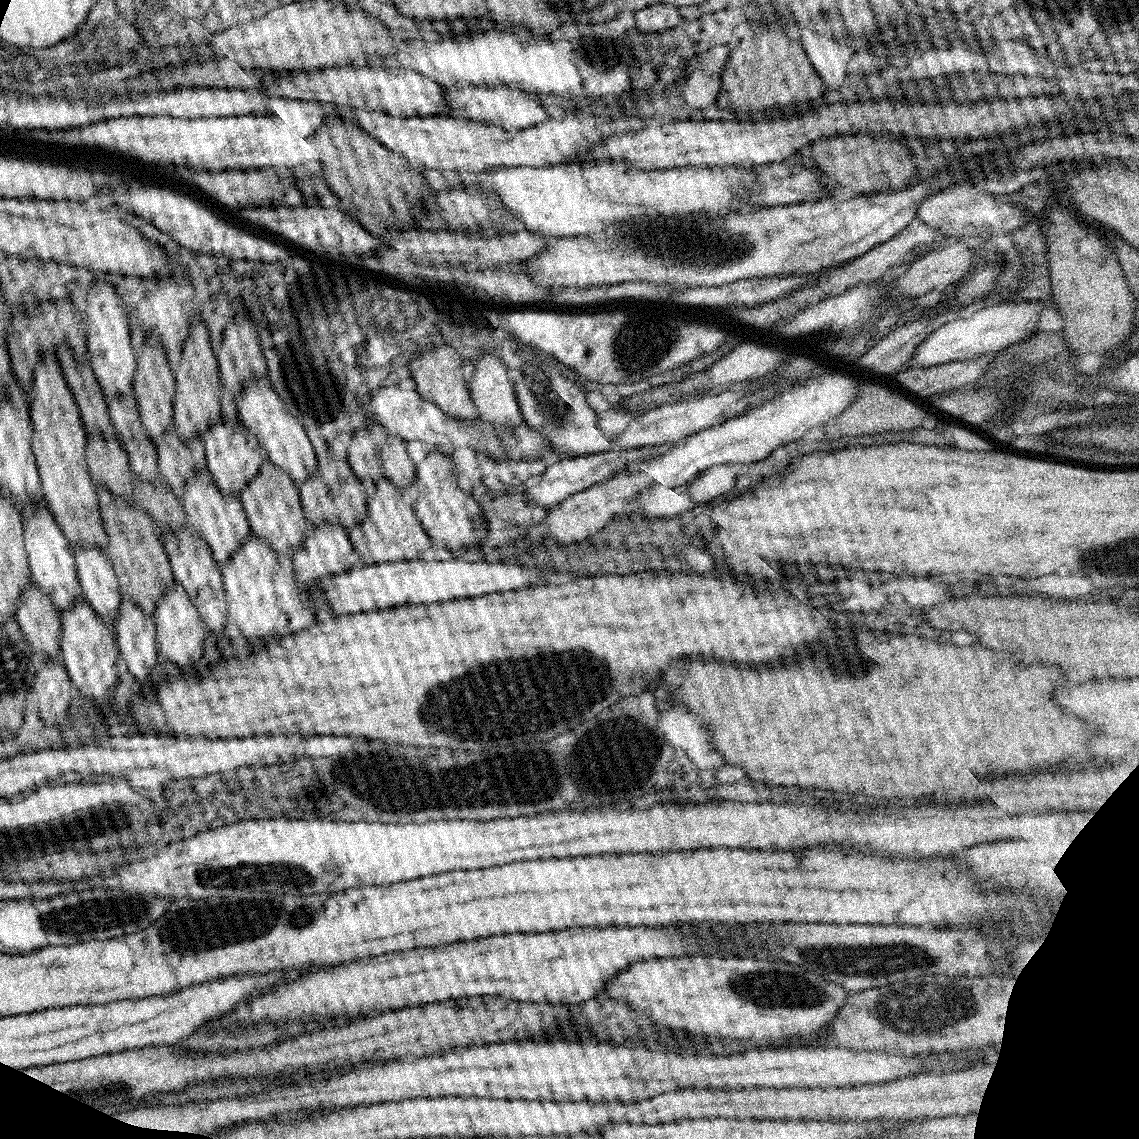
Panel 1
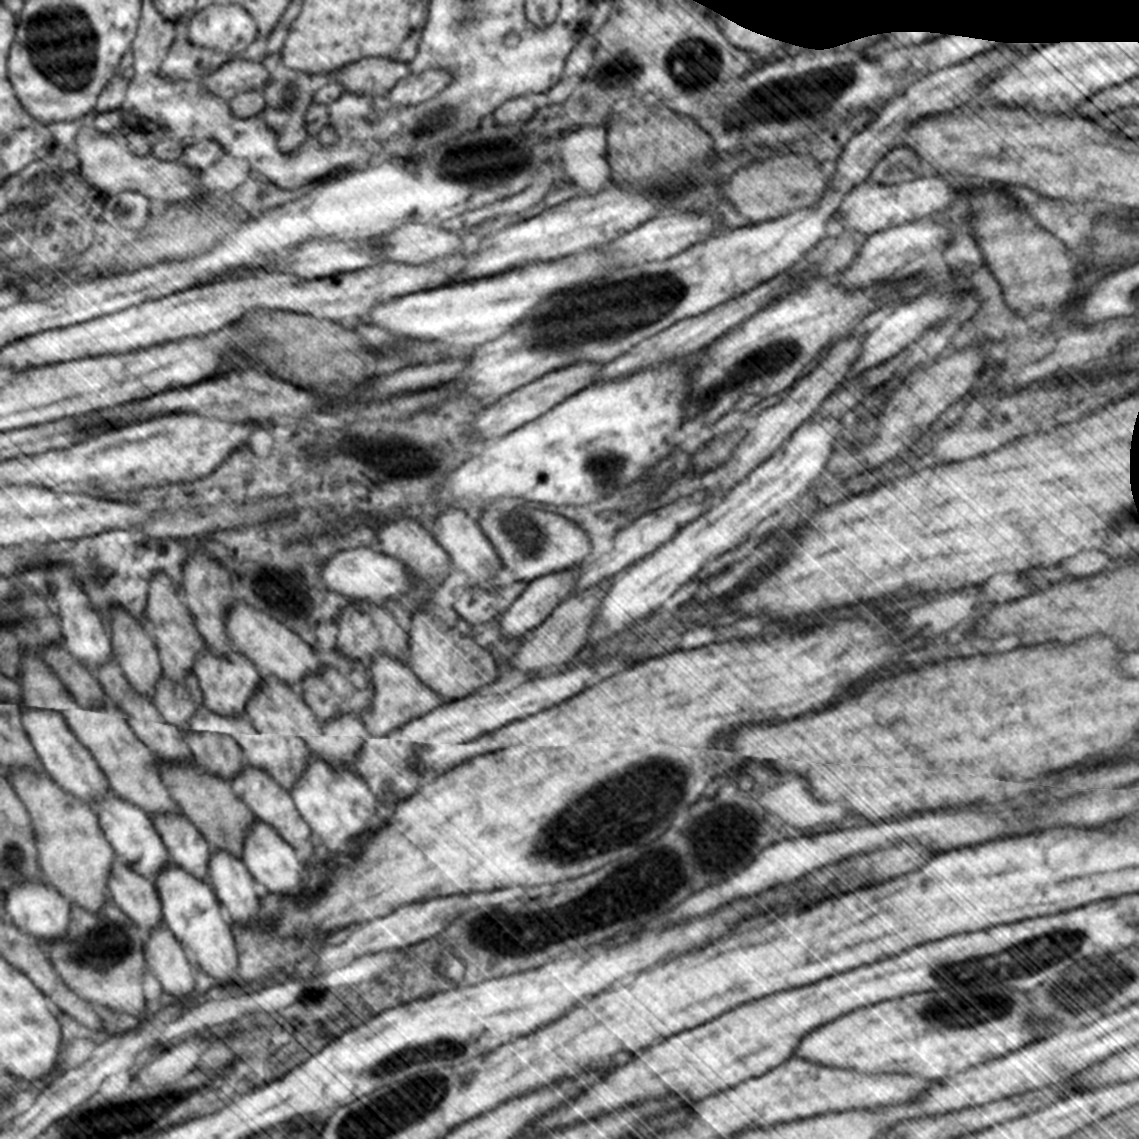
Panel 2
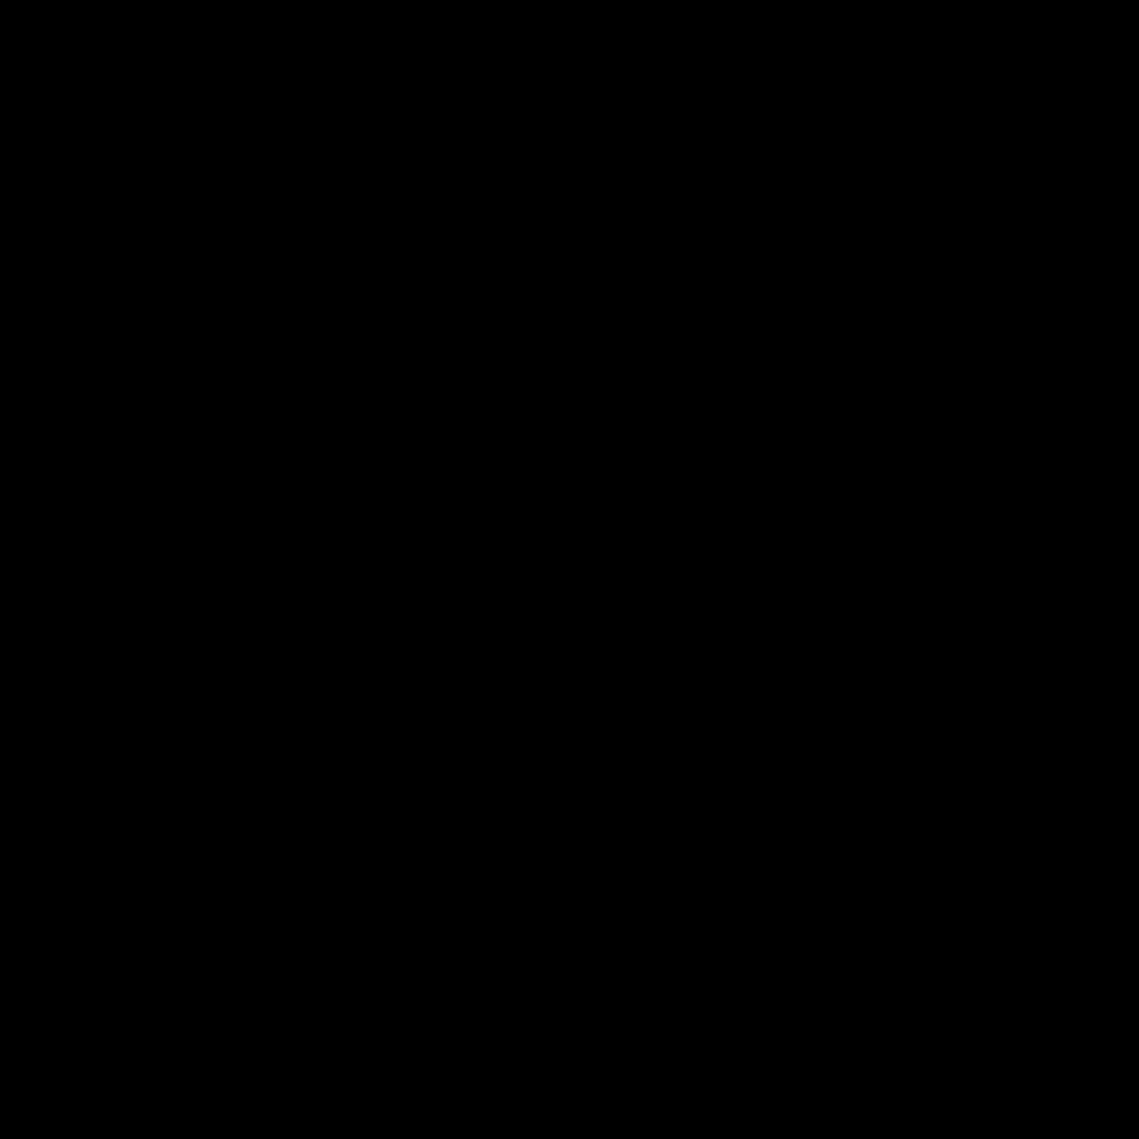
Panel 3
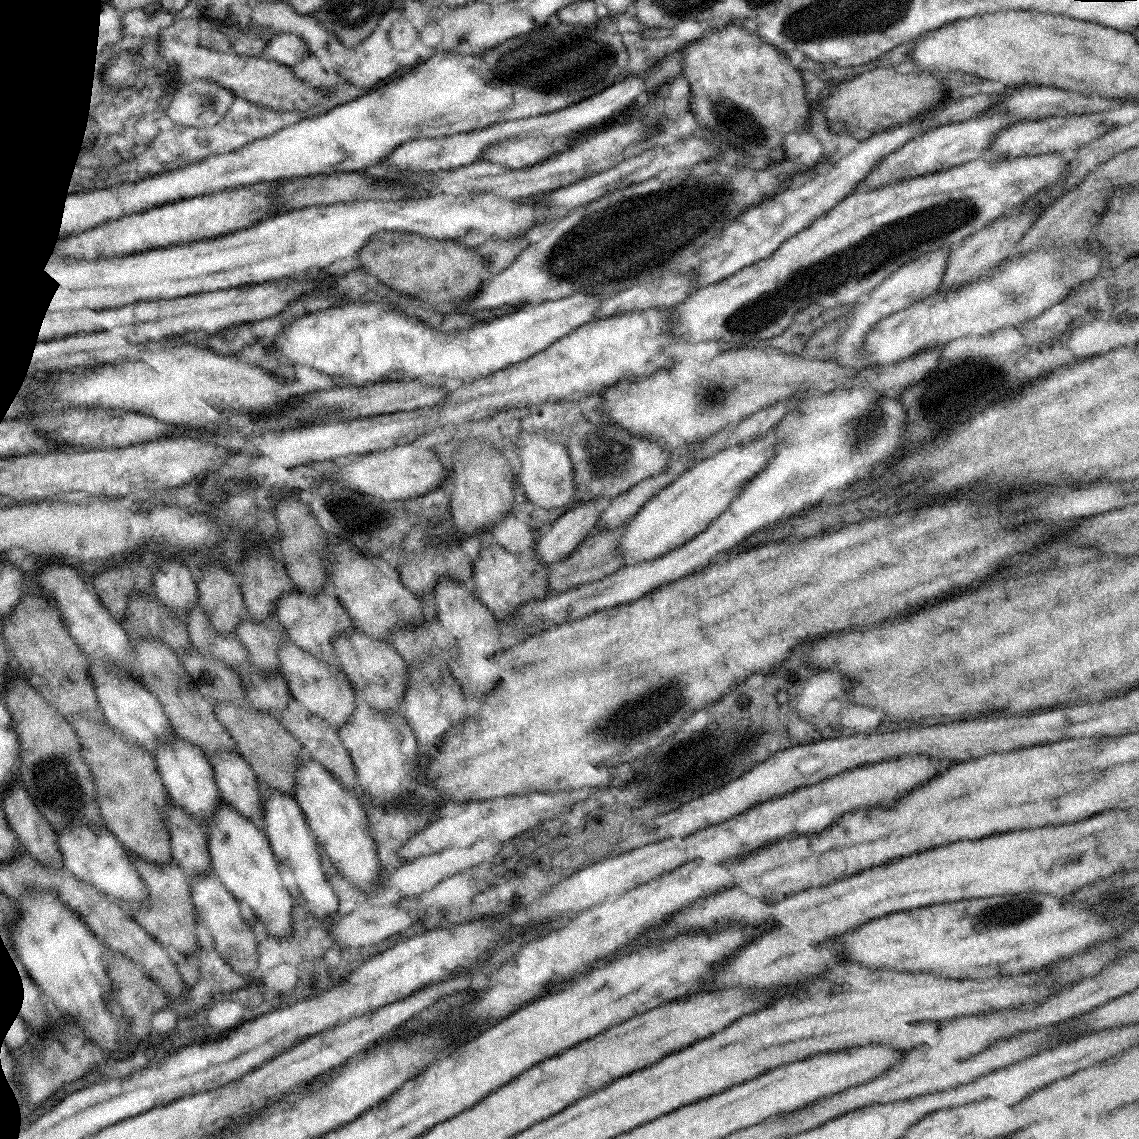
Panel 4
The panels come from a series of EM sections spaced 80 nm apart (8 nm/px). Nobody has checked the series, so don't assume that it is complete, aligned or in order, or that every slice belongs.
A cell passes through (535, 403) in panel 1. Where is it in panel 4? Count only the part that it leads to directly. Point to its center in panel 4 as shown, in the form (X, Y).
(608, 460)

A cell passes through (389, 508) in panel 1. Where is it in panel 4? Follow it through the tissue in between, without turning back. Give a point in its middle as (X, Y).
(468, 635)

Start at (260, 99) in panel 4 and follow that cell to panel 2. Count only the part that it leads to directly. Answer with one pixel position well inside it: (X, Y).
(106, 163)

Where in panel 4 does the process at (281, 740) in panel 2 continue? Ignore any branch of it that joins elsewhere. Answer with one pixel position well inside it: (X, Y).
(327, 692)

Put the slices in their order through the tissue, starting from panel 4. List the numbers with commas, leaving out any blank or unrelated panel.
4, 2, 1

